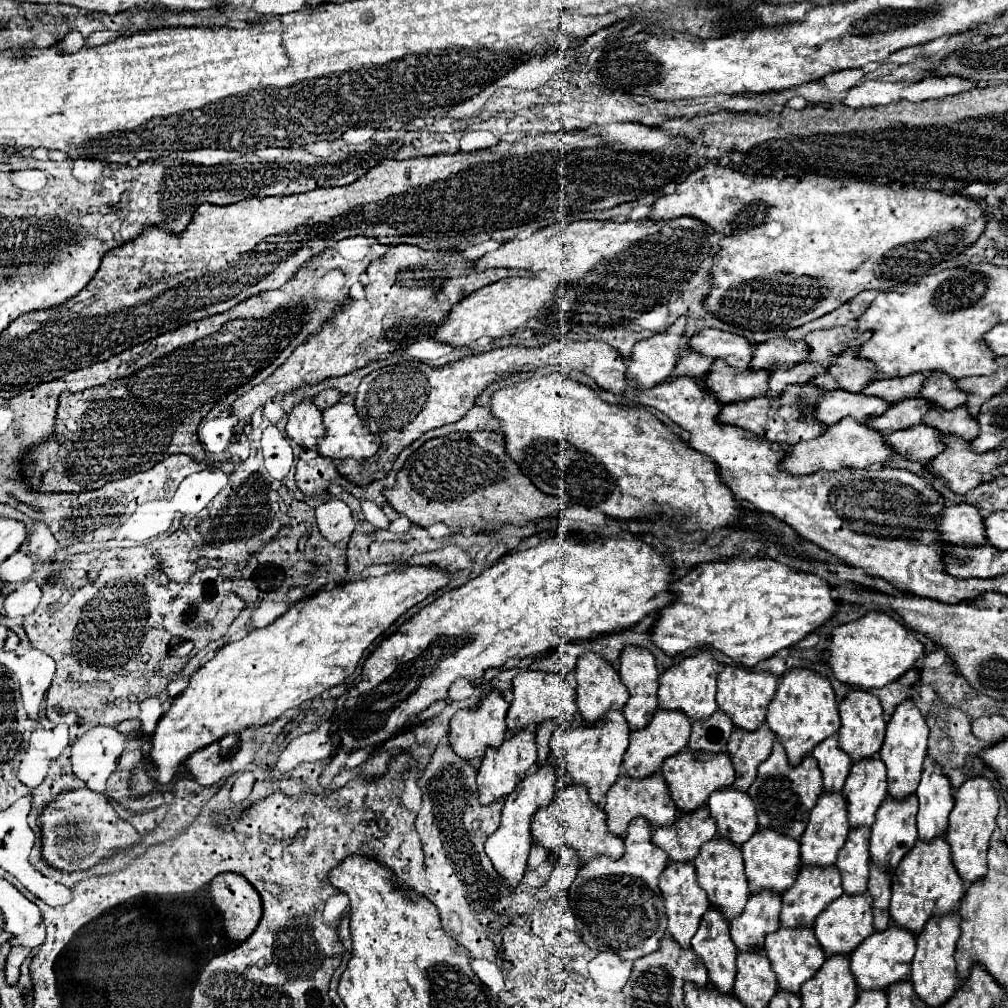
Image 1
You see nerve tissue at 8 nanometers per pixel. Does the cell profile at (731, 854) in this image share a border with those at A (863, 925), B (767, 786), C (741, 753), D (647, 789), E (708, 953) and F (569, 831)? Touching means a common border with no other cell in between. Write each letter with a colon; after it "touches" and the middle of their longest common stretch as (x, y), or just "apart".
A: apart
B: apart
C: apart
D: apart
E: touches (719, 911)
F: apart

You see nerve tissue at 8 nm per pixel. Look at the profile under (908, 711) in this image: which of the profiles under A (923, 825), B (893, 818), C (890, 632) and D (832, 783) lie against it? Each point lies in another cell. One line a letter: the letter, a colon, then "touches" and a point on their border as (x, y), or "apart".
A: touches (921, 773)
B: touches (899, 798)
C: apart
D: apart

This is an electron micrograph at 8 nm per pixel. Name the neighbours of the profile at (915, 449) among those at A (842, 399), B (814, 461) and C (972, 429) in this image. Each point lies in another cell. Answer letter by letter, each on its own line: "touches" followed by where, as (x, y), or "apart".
A: apart
B: touches (890, 446)
C: touches (934, 427)

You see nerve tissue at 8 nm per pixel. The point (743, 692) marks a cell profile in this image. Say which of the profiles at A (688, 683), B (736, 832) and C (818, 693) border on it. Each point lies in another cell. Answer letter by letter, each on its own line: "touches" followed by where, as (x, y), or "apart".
A: touches (715, 691)
B: apart
C: touches (772, 698)

